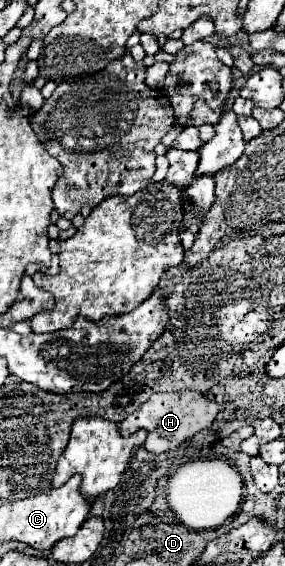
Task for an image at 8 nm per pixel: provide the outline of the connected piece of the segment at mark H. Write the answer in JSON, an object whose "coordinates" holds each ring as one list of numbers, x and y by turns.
{"coordinates":[[180,390,180,392,168,392,168,394,152,394,144,404,138,406,132,414,128,414,120,424,120,434,130,436,132,432,146,428,148,438,144,448,148,452,164,452,180,446,194,434,198,434,204,428,210,428,218,414,218,404,214,400,208,400,204,394,194,390]]}

